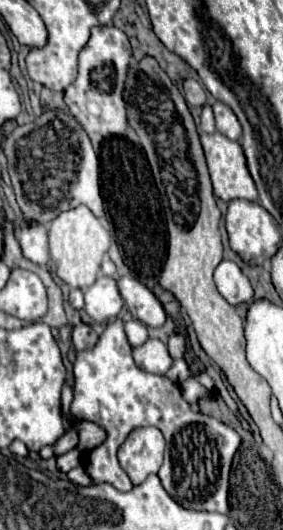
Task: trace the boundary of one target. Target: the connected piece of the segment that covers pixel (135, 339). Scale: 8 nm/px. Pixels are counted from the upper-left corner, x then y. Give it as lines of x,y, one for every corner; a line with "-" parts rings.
136,319
126,321
126,335
128,335
130,345
134,345
134,347
142,345
142,343
148,339
146,325
144,325
144,323
140,323
140,321
136,321

